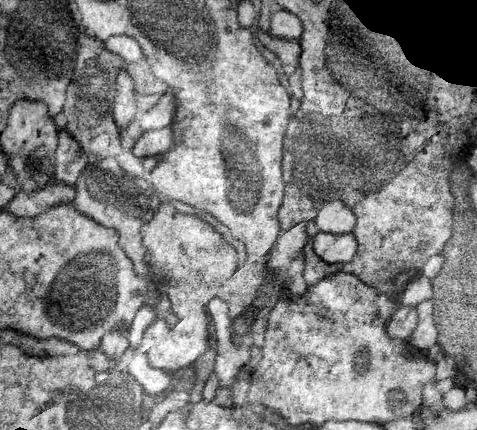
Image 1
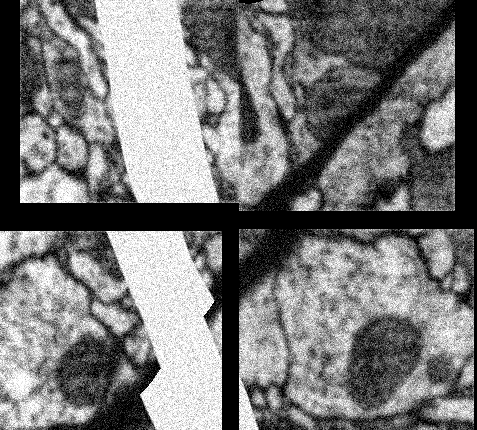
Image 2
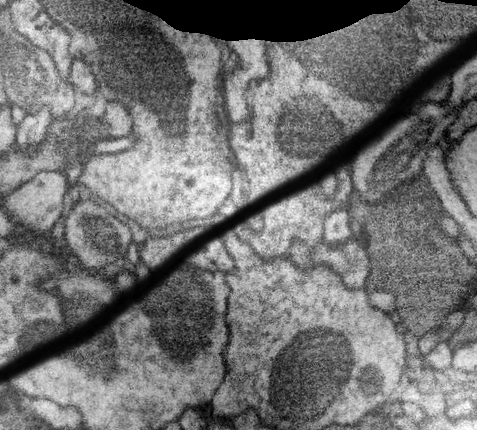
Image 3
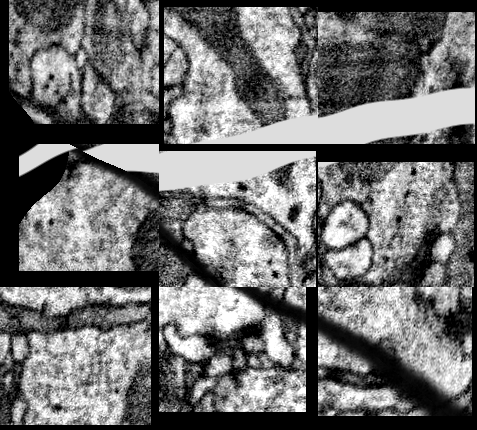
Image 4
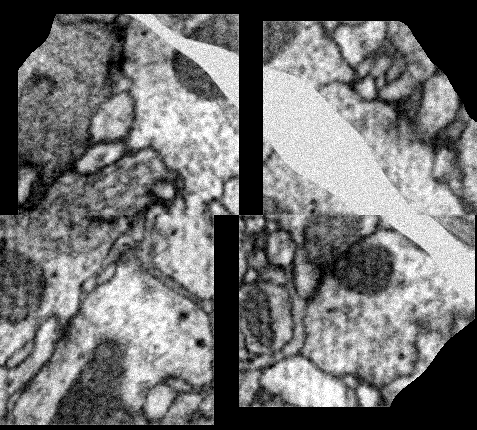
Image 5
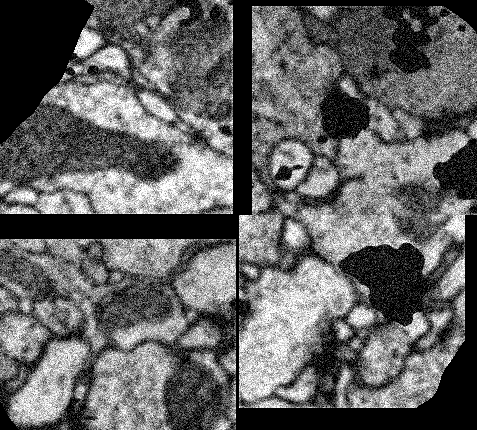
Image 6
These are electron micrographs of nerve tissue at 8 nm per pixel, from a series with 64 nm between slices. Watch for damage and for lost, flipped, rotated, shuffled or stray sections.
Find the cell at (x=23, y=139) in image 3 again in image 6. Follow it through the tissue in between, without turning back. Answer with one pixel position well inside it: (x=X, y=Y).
(x=61, y=315)

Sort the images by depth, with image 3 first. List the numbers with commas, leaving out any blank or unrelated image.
3, 5, 2, 6, 4, 1

